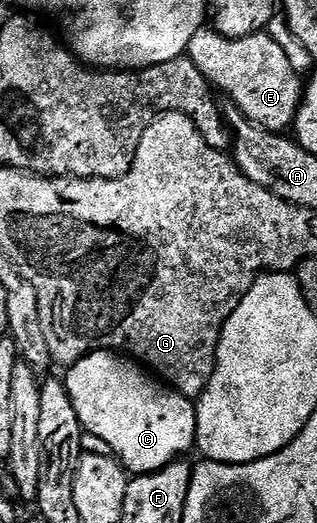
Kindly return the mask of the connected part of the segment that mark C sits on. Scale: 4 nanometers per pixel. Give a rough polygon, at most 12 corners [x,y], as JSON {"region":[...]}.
{"region":[[87,353],[62,380],[129,474],[195,446],[196,406],[143,364]]}

